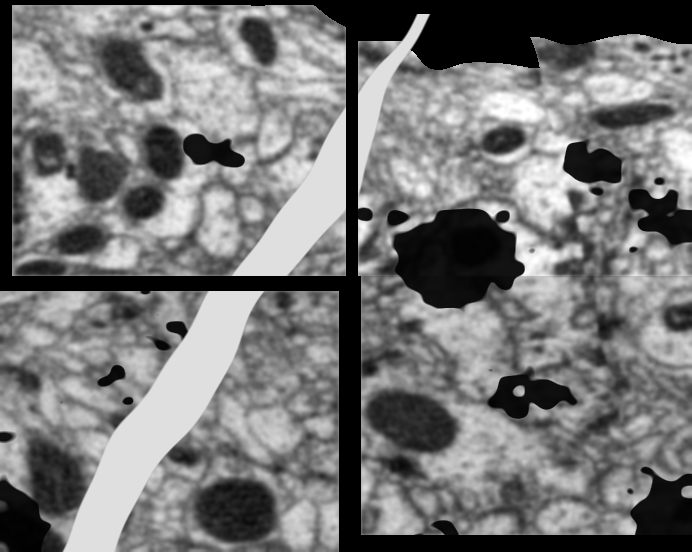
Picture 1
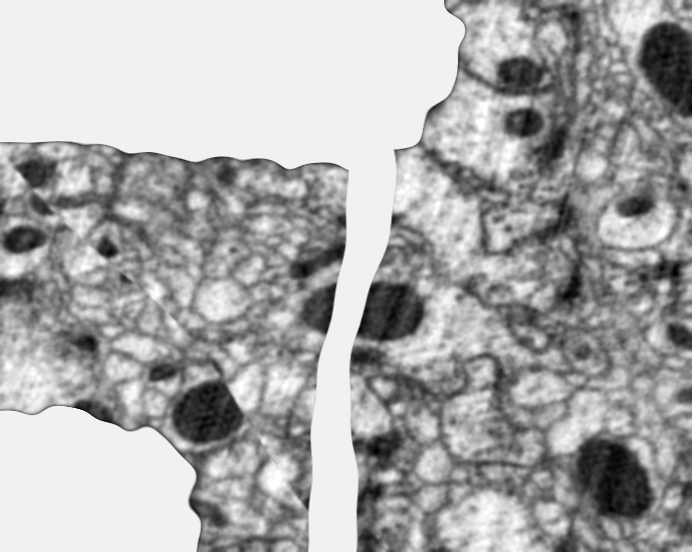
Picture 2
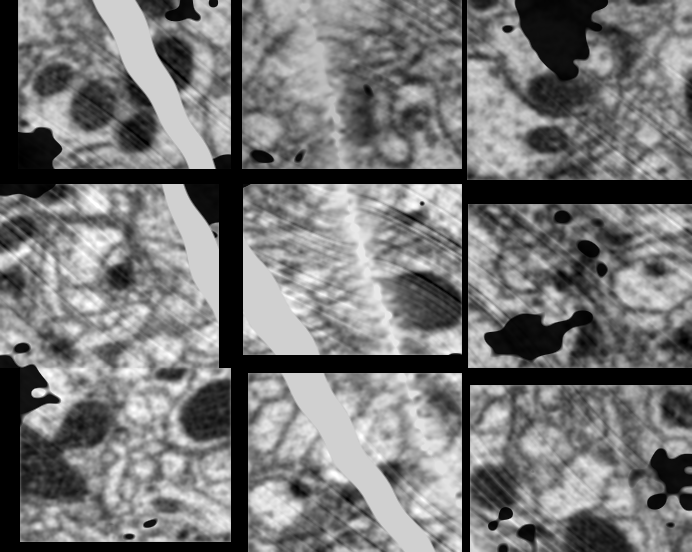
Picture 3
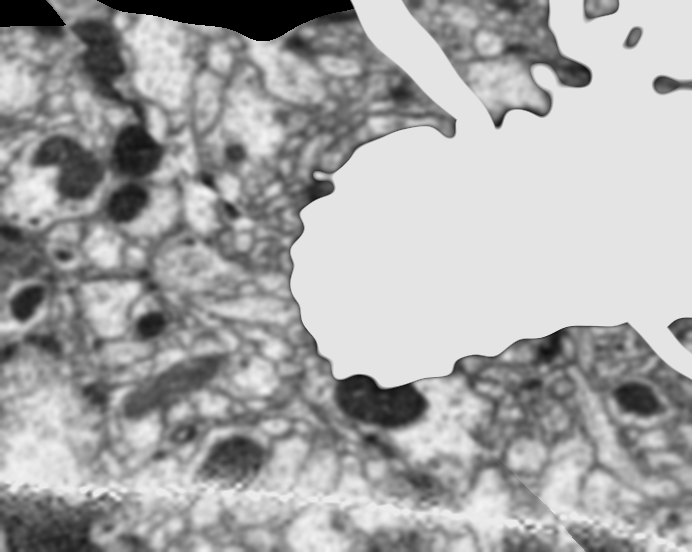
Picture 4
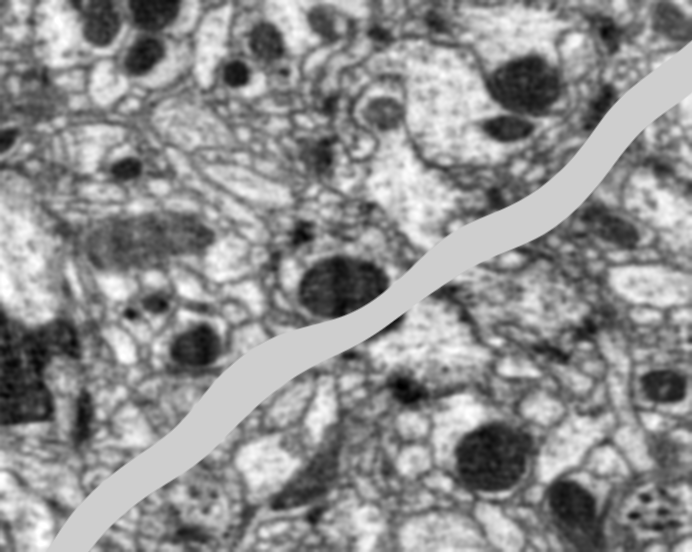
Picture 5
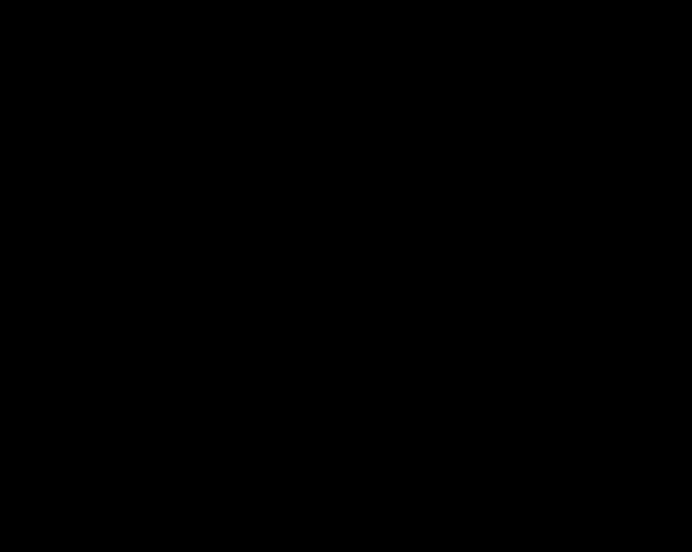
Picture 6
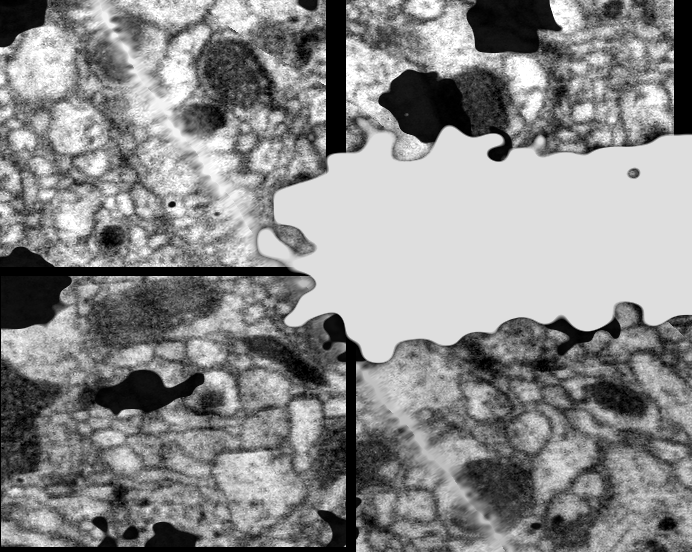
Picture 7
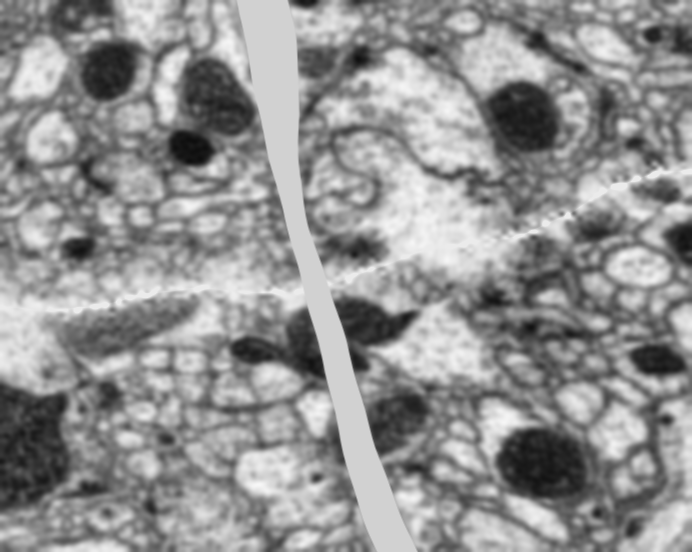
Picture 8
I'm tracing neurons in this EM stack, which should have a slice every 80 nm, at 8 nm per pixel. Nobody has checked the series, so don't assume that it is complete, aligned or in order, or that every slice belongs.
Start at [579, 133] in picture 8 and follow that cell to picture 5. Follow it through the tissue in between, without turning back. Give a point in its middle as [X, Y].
[455, 122]

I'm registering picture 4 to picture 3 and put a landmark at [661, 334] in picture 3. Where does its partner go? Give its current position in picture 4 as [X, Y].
[627, 337]

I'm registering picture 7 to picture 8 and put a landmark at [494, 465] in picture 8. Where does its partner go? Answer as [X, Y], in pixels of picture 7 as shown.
[447, 511]

